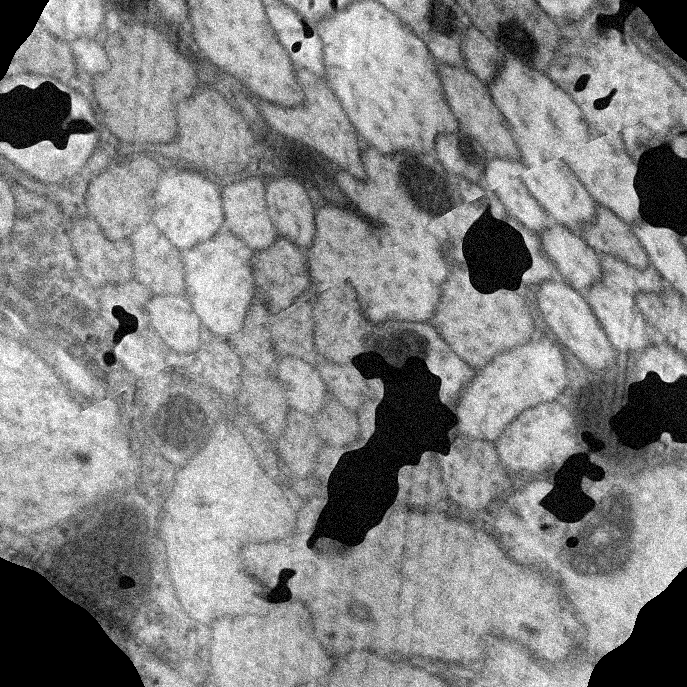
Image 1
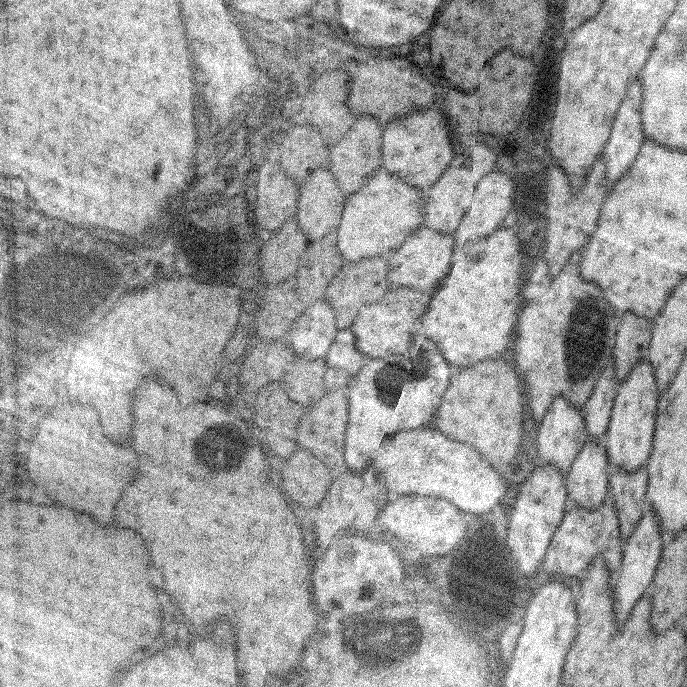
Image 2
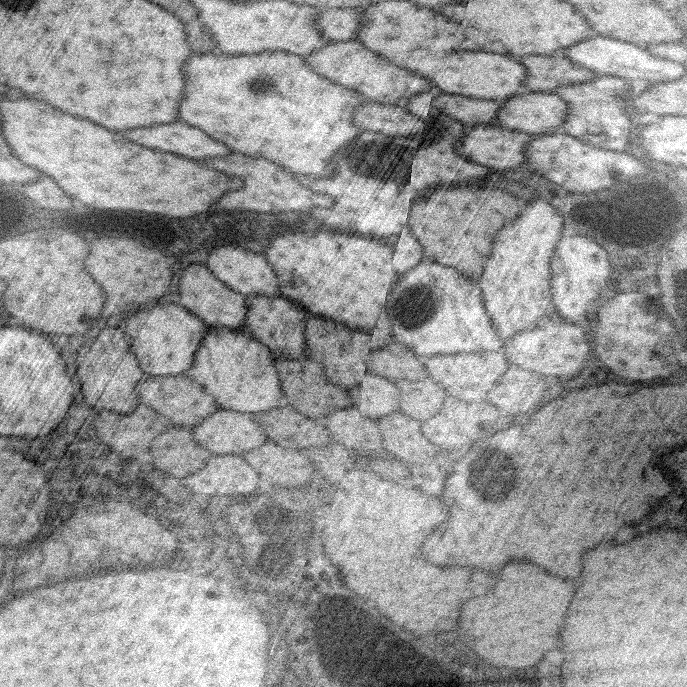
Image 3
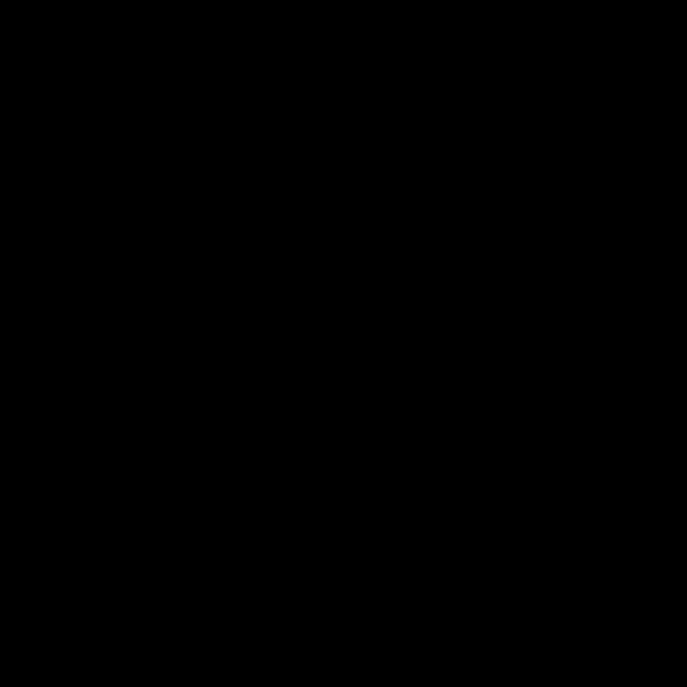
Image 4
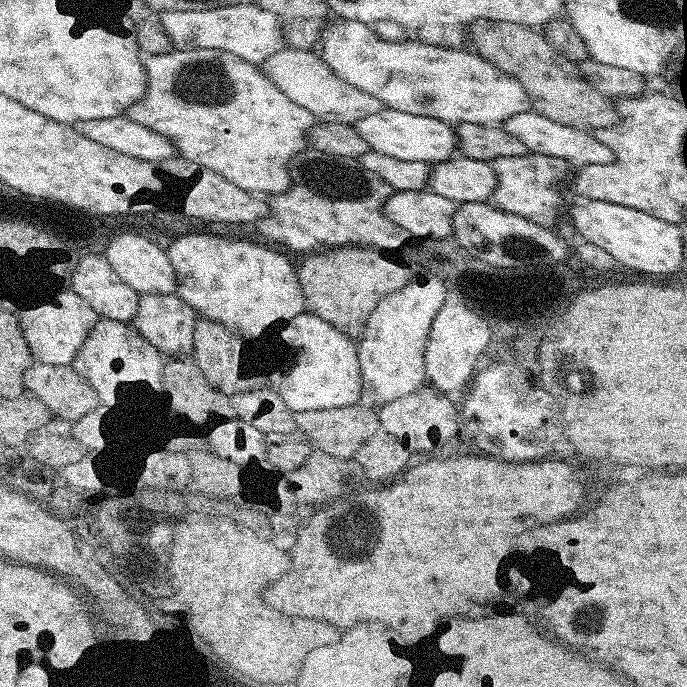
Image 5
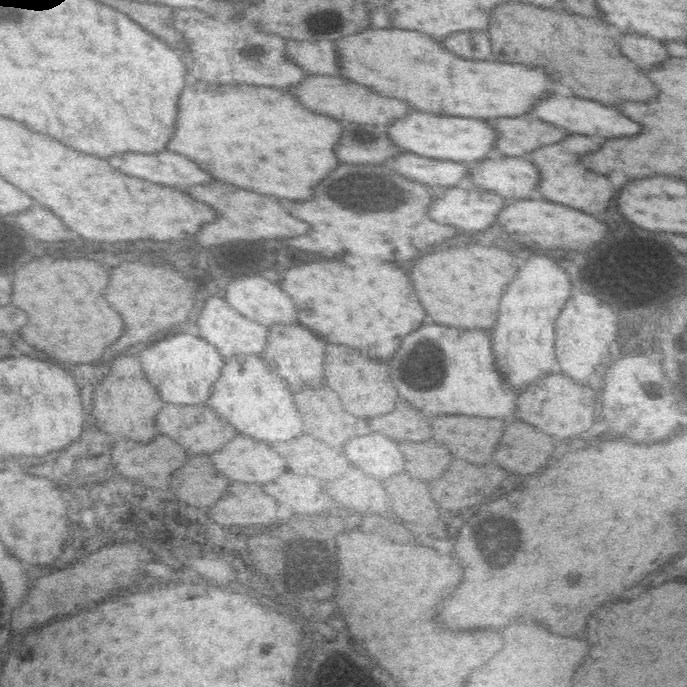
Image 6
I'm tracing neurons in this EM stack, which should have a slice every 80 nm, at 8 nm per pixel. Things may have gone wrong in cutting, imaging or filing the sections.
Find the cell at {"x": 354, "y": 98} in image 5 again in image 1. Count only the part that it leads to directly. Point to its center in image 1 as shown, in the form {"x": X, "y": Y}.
{"x": 466, "y": 95}

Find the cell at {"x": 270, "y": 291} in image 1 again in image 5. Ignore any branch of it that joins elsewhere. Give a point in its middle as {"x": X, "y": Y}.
{"x": 166, "y": 321}

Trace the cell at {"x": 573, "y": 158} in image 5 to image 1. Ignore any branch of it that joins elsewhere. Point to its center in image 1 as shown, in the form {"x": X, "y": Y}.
{"x": 656, "y": 236}

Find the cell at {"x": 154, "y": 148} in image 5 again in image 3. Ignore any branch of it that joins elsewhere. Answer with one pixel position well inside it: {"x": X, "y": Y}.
{"x": 180, "y": 138}

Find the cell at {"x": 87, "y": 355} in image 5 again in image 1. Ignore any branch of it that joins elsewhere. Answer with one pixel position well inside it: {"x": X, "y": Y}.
{"x": 220, "y": 286}

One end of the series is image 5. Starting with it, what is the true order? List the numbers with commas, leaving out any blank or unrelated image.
5, 3, 2, 6, 1

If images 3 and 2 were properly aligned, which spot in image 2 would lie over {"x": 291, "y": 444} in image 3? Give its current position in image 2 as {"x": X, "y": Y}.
{"x": 304, "y": 260}

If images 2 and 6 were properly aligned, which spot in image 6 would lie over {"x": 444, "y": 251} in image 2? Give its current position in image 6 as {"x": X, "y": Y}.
{"x": 279, "y": 332}

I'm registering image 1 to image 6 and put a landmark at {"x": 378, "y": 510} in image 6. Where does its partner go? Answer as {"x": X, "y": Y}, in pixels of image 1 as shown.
{"x": 263, "y": 426}

